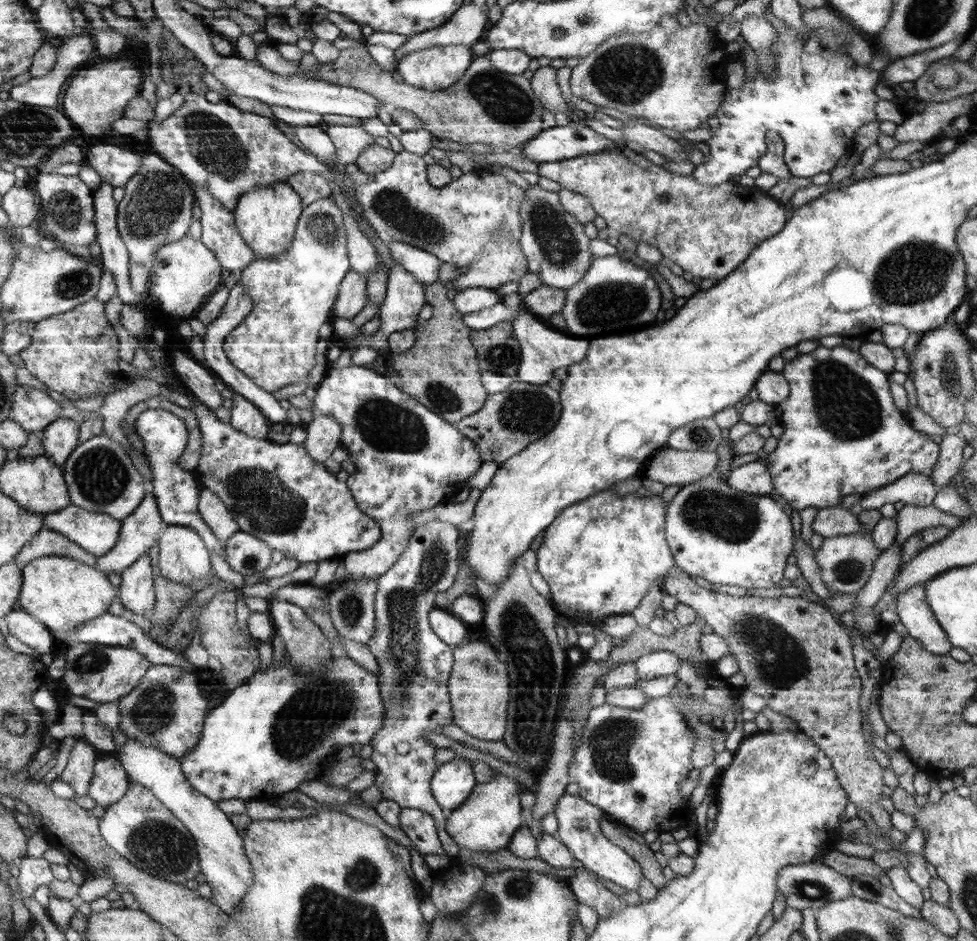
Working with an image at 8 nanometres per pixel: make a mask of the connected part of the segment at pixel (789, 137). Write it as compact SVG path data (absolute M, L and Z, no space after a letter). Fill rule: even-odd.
M786 24L786 28L781 27L777 29L777 37L772 45L770 52L774 54L774 67L771 70L765 70L765 72L759 72L756 75L754 81L744 80L744 87L742 89L732 89L730 88L730 94L722 102L722 105L719 106L719 110L714 116L714 124L716 129L713 129L713 137L707 141L707 144L710 148L710 153L706 155L706 160L702 164L697 164L694 167L692 176L696 176L698 181L702 181L703 184L708 184L711 186L716 186L717 184L722 184L729 180L730 176L736 174L743 175L745 174L748 168L756 166L765 154L766 154L766 132L768 130L774 130L778 132L783 138L784 142L784 160L787 164L787 167L790 169L790 172L793 173L794 177L800 178L810 178L820 174L820 172L831 172L831 170L836 166L837 160L842 158L845 154L852 154L857 152L854 148L854 136L856 136L856 130L864 124L869 122L880 121L880 112L876 112L876 108L880 108L880 92L876 92L876 88L880 88L881 80L884 80L884 75L882 72L876 71L875 69L868 67L858 66L849 54L838 53L838 51L826 51L824 50L822 37L819 36L819 33L815 31L815 28L809 28L808 34L799 34L798 29L792 28L789 24Z

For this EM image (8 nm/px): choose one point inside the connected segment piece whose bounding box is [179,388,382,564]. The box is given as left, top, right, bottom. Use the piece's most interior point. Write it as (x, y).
(275, 492)

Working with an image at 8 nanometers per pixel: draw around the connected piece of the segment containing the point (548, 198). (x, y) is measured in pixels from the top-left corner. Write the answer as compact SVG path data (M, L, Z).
M538 184L524 192L526 196L521 205L523 232L519 247L526 257L527 270L538 274L544 284L566 291L584 278L590 266L593 259L591 239L584 233L584 225L560 205L558 193L544 190Z

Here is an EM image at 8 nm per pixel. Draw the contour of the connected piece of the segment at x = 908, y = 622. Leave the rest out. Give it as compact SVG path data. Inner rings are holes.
M925 583L904 589L897 596L895 604L898 621L907 628L912 638L919 640L928 652L949 654L954 645L927 603Z

